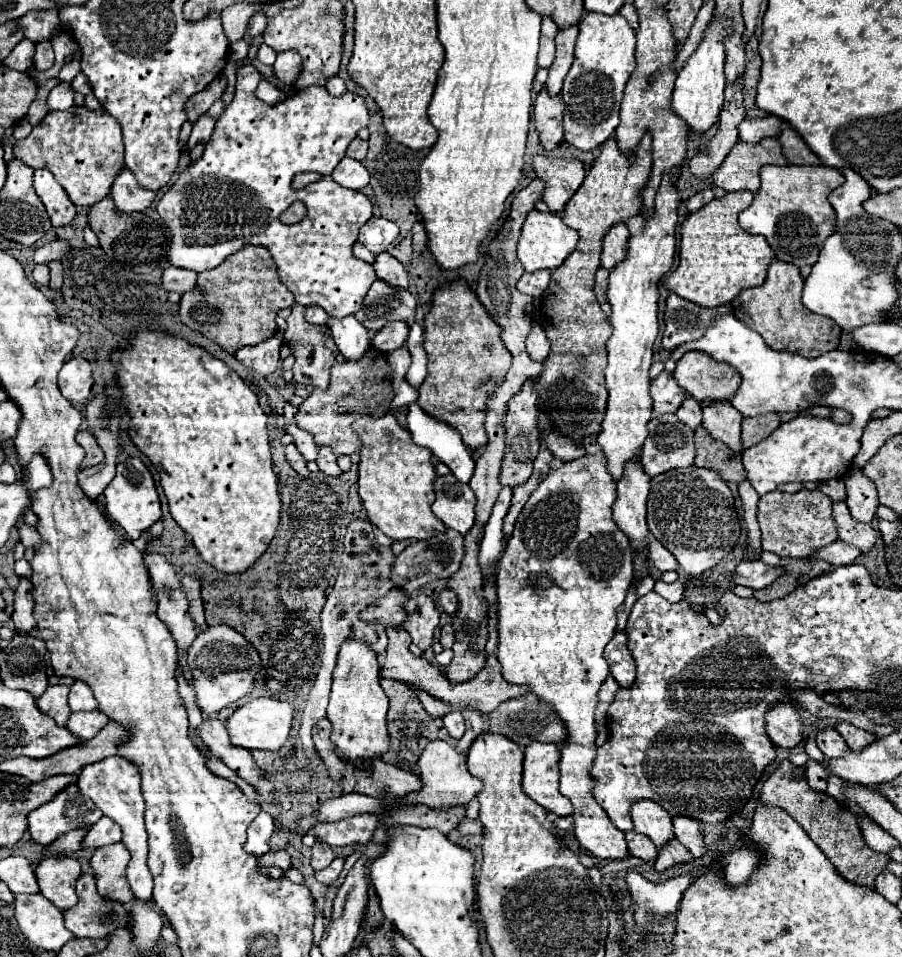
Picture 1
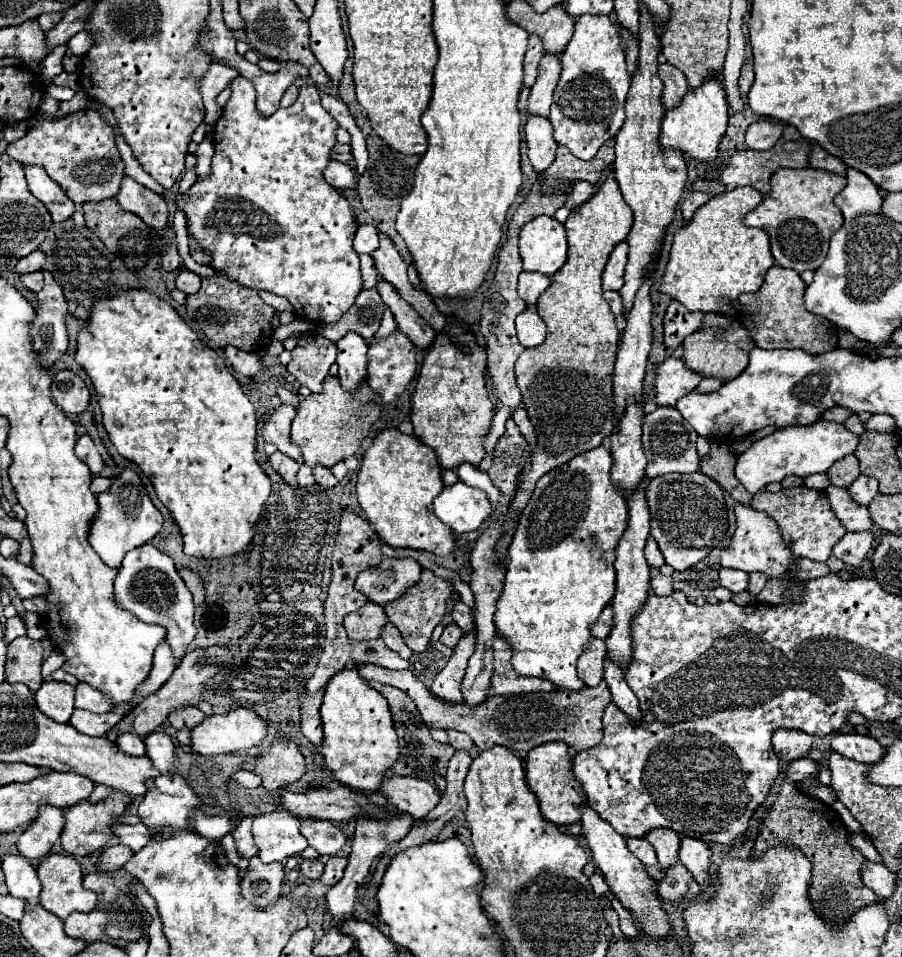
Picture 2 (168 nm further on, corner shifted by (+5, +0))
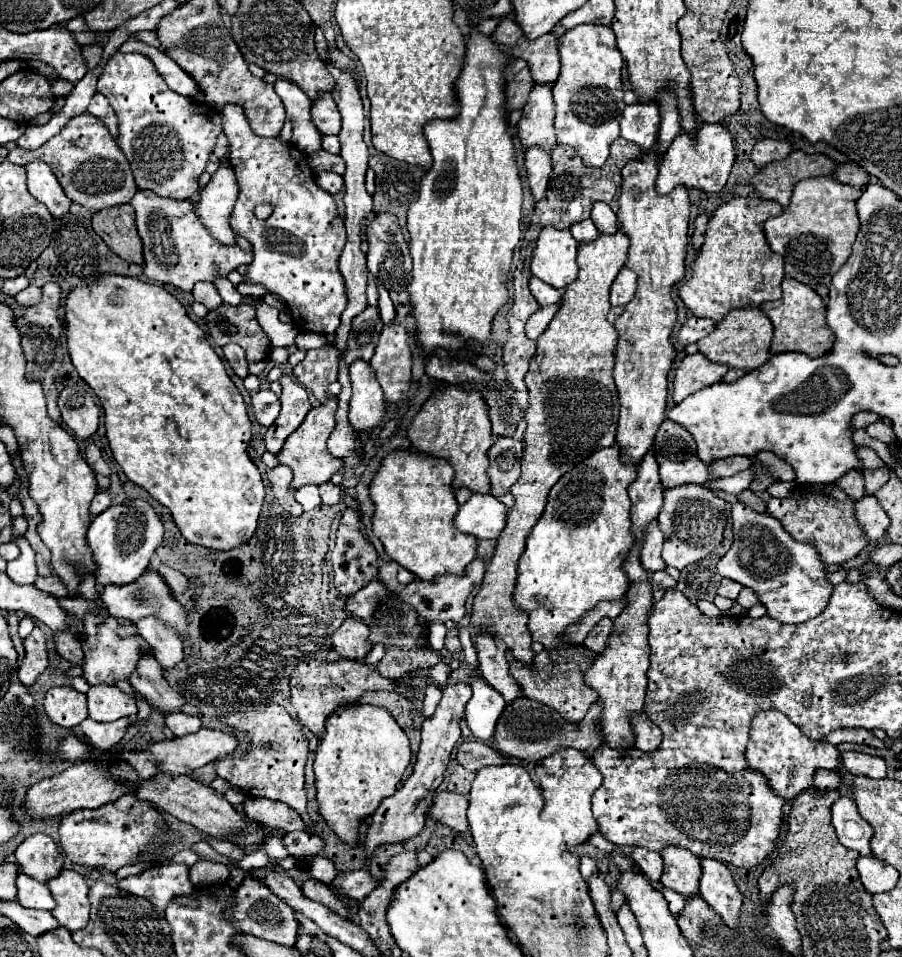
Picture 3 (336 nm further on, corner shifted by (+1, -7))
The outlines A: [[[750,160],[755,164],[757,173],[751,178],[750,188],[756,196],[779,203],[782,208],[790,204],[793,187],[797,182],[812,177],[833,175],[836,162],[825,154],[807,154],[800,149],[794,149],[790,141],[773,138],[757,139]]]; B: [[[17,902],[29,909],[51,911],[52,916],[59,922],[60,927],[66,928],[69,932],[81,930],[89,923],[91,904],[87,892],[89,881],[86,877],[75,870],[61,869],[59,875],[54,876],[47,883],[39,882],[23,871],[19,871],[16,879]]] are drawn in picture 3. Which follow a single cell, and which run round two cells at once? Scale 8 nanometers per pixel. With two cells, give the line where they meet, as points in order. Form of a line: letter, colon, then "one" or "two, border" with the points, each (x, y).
A: two, border (793, 148), (782, 159), (769, 161), (758, 169)
B: two, border (46, 883), (45, 885), (55, 902), (51, 911)

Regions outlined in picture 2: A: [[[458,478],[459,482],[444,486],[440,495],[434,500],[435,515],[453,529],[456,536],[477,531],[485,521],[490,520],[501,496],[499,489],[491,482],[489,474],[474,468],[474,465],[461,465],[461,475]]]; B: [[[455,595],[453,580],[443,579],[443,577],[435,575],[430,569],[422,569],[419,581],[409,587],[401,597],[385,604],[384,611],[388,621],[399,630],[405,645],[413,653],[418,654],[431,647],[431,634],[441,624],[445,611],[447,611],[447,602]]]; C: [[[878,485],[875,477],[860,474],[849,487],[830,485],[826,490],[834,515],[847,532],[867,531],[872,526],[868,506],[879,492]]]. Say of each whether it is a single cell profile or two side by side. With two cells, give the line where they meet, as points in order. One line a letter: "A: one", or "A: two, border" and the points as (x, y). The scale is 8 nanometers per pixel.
A: two, border (459, 480), (479, 487), (488, 496), (490, 504), (494, 508)
B: one
C: two, border (846, 488), (857, 502), (867, 506)

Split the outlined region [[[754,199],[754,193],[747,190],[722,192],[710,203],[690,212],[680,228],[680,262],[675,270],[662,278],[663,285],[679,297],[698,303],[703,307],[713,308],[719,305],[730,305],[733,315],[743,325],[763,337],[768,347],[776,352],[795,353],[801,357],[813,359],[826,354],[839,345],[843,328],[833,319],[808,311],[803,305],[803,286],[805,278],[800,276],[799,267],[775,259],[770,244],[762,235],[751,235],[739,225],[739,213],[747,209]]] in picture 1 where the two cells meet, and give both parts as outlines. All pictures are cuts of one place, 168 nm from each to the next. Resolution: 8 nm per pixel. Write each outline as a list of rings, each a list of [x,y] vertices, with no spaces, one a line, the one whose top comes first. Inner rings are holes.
[[[747,190],[722,192],[710,203],[690,212],[680,228],[680,262],[675,270],[662,278],[663,285],[679,297],[713,308],[730,305],[742,289],[758,287],[767,277],[767,269],[775,258],[770,244],[762,235],[751,235],[739,225],[739,213],[747,209],[754,193]]]
[[[773,258],[764,283],[758,287],[742,289],[730,306],[733,315],[743,325],[759,333],[766,345],[774,351],[813,359],[836,349],[844,329],[833,319],[806,309],[802,302],[804,280],[800,276],[799,267]]]

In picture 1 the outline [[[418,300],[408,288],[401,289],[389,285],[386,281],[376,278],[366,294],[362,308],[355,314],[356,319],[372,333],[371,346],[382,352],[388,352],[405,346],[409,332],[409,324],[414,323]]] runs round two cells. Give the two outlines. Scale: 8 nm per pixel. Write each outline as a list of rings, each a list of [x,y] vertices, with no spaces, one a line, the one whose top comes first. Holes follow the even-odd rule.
[[[376,278],[355,316],[369,332],[375,333],[392,321],[414,323],[417,305],[416,295],[408,288],[401,289]]]
[[[392,321],[386,323],[380,331],[372,333],[371,346],[382,352],[388,352],[405,346],[409,332],[409,324],[404,321]]]

